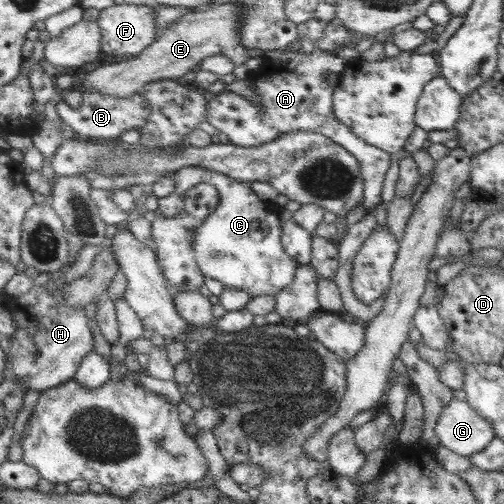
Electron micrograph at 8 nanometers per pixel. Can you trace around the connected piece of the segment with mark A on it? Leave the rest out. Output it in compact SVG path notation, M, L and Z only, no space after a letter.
M289 47L279 49L281 55L277 59L269 59L263 54L259 68L248 71L247 80L254 86L258 100L247 100L229 91L207 95L204 120L223 132L235 146L259 146L291 131L311 131L326 136L350 152L359 163L363 183L361 205L365 210L373 210L380 202L381 182L389 168L389 155L365 144L335 119L331 111L333 88L321 77L326 72L338 76L346 65L345 60L339 54L321 52L317 48L303 56L299 50L291 53Z

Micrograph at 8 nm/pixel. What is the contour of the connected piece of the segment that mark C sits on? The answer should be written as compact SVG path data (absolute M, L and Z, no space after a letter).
M199 166L183 167L174 180L175 192L154 200L154 205L167 218L184 212L187 191L195 184L209 183L218 190L218 205L194 230L195 259L203 276L221 282L224 287L245 291L253 297L274 295L292 283L300 265L283 251L280 243L281 218L273 204L259 199L243 182Z

